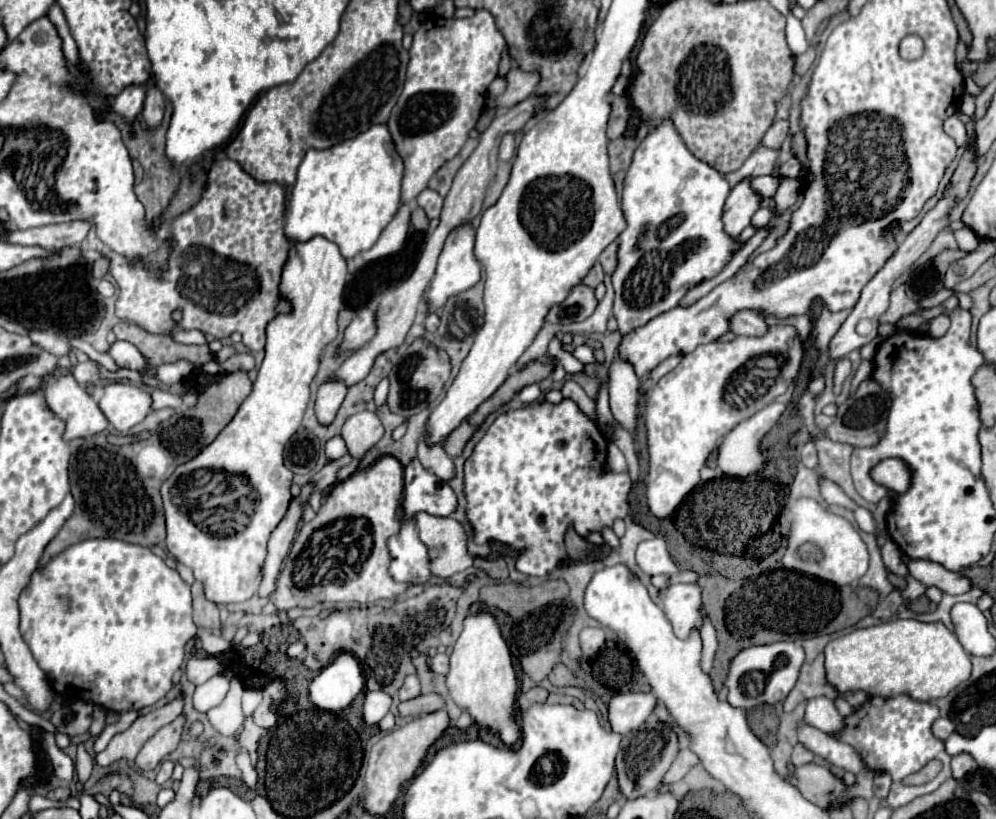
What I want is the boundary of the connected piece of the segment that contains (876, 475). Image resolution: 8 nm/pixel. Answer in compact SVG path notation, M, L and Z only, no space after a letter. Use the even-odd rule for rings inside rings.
M882 459L882 463L874 465L870 477L874 479L874 483L886 487L892 493L888 497L890 503L894 495L904 495L906 487L910 487L910 471L906 471L906 463L902 463L902 459Z

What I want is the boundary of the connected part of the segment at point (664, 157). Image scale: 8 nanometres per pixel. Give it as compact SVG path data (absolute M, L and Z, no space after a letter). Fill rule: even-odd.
M664 121L662 125L658 125L640 143L624 177L622 211L626 217L626 229L618 237L618 265L612 273L612 285L616 293L614 317L622 335L636 327L642 327L652 317L676 307L690 289L706 279L716 277L726 267L726 263L730 263L730 259L744 247L738 237L726 235L722 227L722 209L728 193L730 185L726 177L688 151L672 121ZM672 215L682 215L682 223L666 231L664 223Z

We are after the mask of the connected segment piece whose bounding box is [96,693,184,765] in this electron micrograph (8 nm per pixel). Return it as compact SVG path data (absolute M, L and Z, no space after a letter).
M178 693L176 699L166 703L160 709L154 709L146 715L140 715L126 731L112 737L110 745L96 755L98 765L110 765L118 759L134 759L140 747L164 725L174 721L184 707L184 693Z

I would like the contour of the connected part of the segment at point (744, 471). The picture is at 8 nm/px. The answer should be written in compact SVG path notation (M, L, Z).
M774 401L774 403L766 405L762 411L758 411L756 415L752 415L750 419L738 423L728 435L724 435L718 445L718 461L716 461L718 469L728 477L748 477L752 473L764 471L768 465L768 459L762 453L762 439L776 425L776 421L780 419L782 413L784 413L784 405Z

